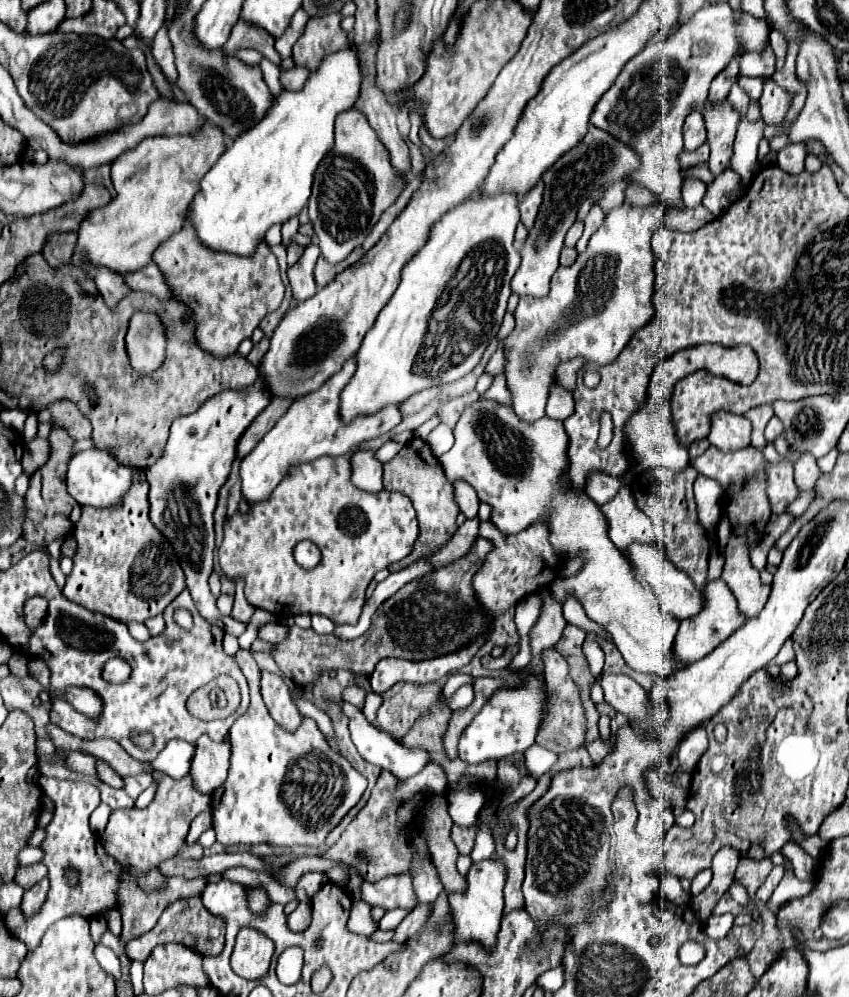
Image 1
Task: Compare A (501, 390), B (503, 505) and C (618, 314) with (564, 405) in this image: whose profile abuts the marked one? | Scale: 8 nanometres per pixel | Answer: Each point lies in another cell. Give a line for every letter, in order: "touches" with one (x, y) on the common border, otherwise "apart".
A: apart
B: touches (554, 419)
C: touches (550, 390)

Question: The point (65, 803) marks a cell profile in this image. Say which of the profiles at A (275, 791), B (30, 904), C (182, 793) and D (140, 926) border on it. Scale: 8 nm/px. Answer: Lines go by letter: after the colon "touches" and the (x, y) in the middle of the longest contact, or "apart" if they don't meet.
A: apart
B: touches (43, 902)
C: touches (111, 856)
D: touches (117, 891)

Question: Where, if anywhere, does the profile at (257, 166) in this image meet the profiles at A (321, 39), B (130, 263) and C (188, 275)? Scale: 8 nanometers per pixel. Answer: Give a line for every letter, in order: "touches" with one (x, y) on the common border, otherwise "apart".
A: touches (329, 53)
B: touches (201, 180)
C: touches (220, 250)

